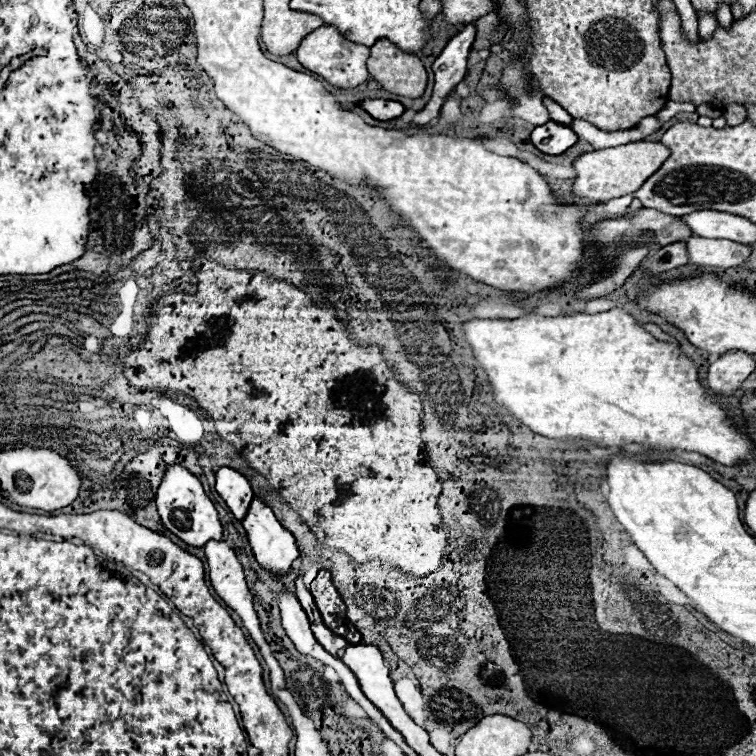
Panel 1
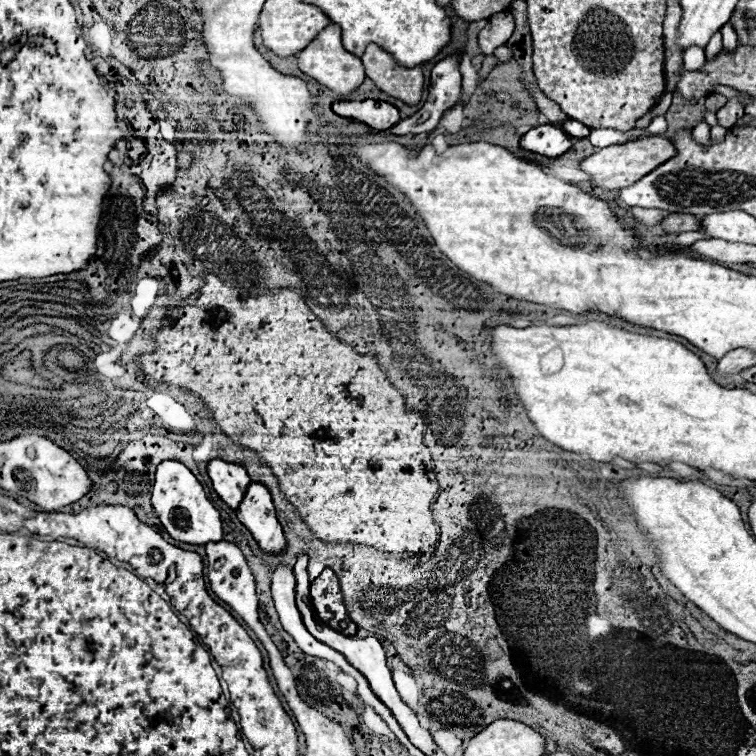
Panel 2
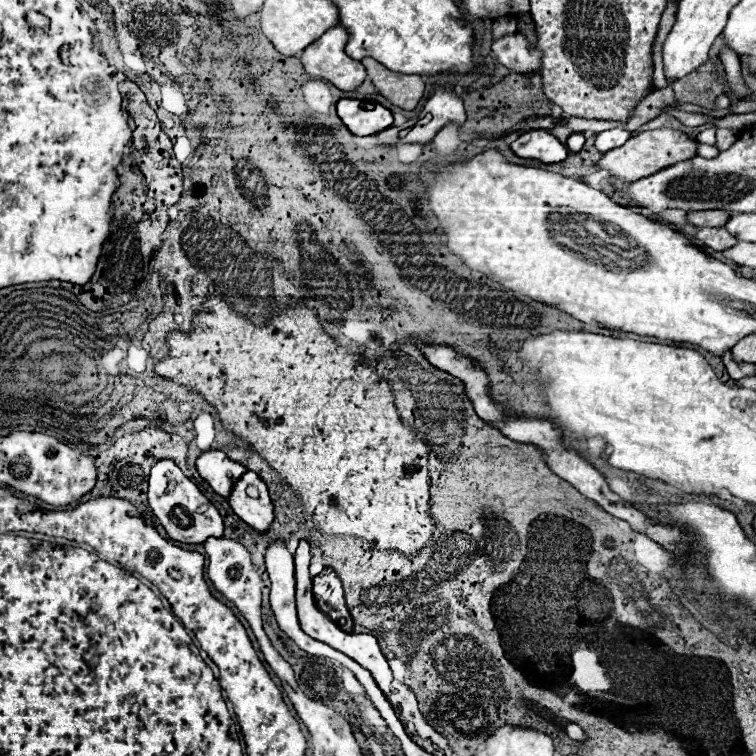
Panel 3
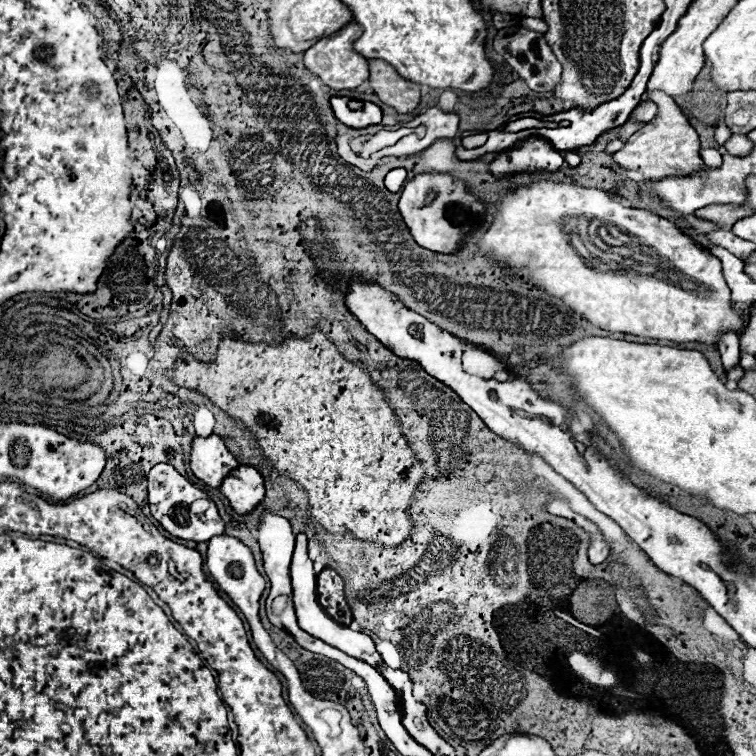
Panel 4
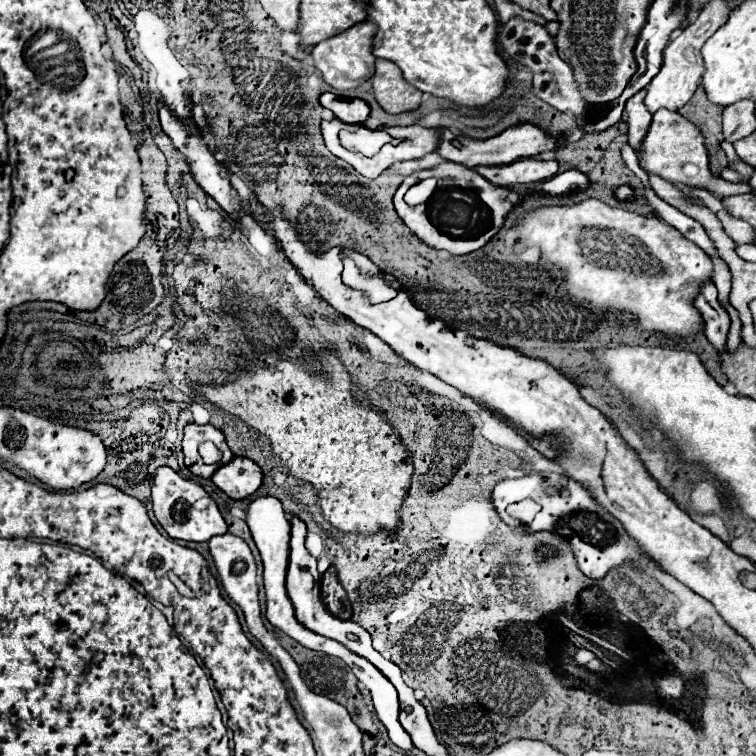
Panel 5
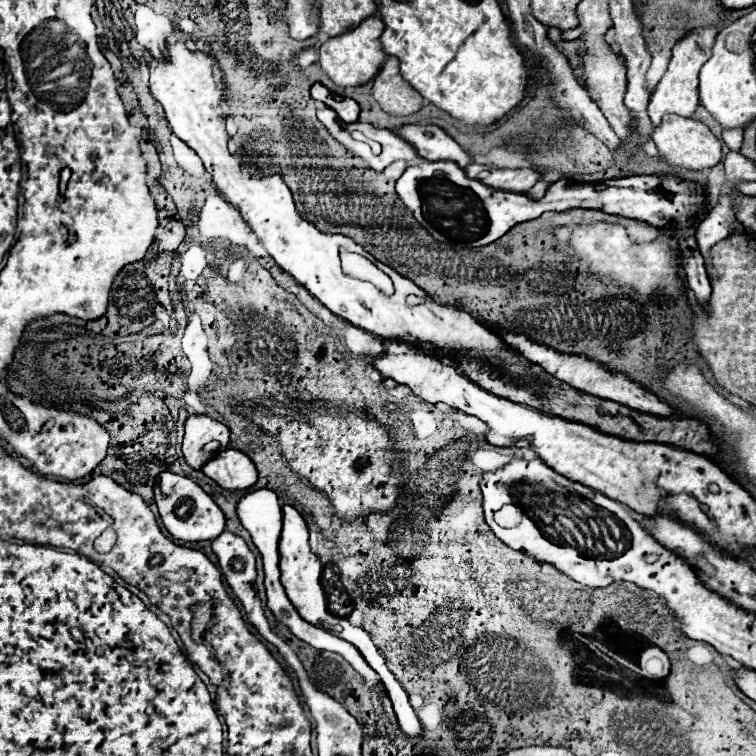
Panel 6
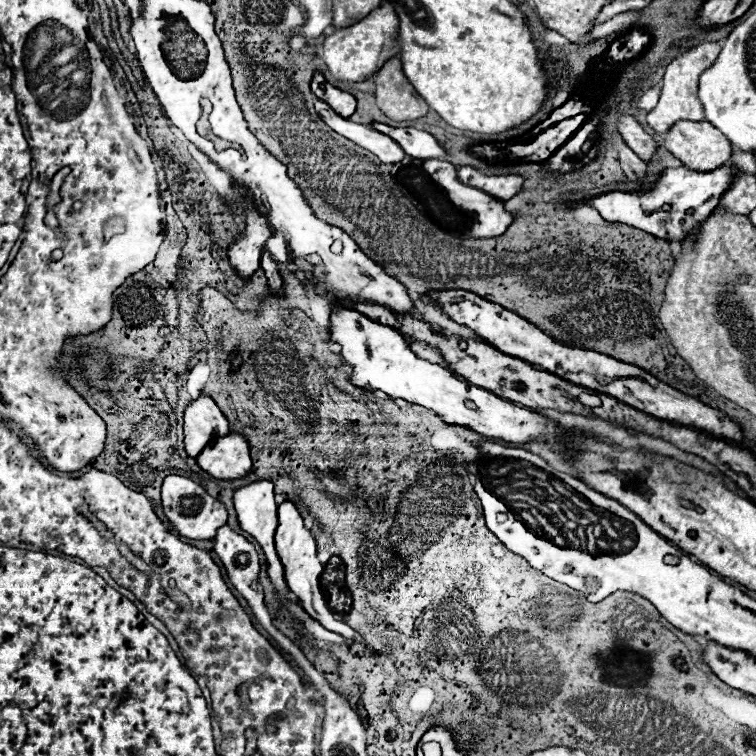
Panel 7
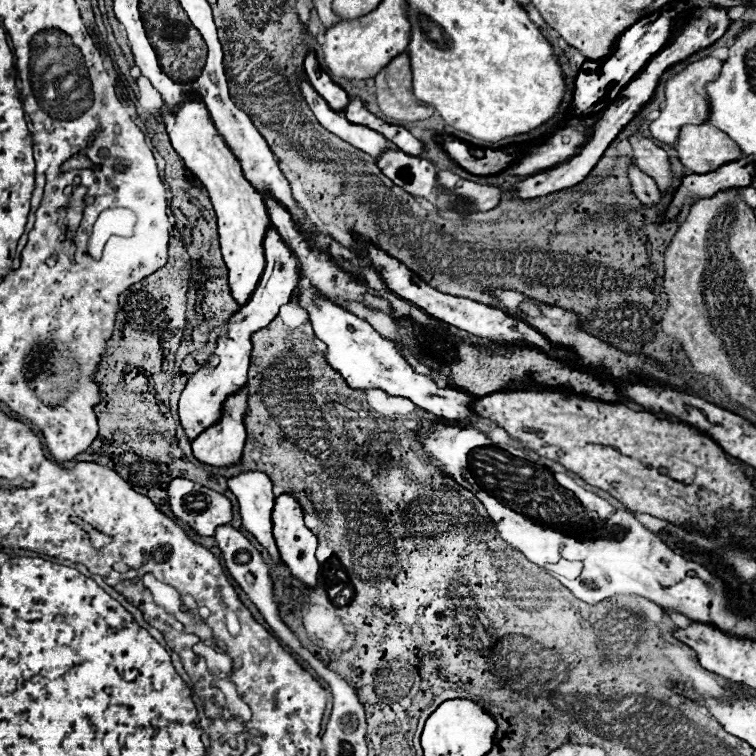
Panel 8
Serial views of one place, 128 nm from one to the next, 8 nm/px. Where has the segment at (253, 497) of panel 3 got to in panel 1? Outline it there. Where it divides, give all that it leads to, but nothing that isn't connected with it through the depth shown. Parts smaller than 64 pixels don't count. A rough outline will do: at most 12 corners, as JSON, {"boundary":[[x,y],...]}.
{"boundary":[[260,498],[242,524],[260,566],[288,572],[296,540]]}

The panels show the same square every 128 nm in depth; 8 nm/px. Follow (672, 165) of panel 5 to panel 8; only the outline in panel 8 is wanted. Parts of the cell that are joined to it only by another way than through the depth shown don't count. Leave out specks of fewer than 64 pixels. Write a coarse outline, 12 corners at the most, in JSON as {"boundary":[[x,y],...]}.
{"boundary":[[712,124],[684,126],[680,162],[708,174],[740,160],[736,142]]}

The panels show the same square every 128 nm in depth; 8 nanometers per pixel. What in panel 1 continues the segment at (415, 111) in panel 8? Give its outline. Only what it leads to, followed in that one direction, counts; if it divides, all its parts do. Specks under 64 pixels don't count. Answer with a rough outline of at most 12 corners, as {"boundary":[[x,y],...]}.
{"boundary":[[388,40],[370,46],[368,72],[384,90],[416,100],[422,60]]}

